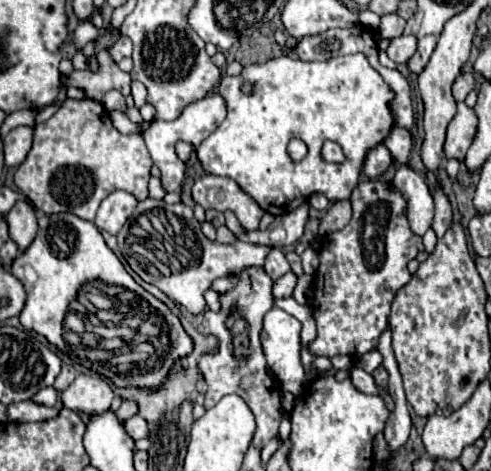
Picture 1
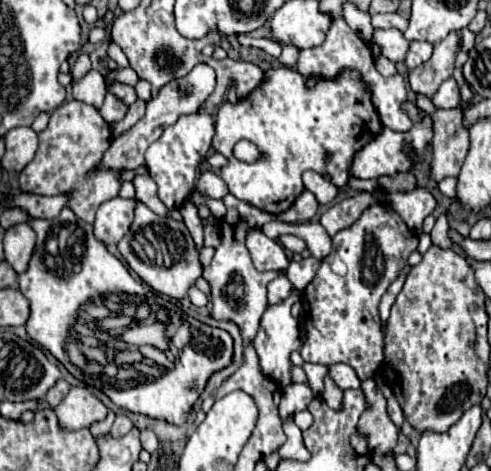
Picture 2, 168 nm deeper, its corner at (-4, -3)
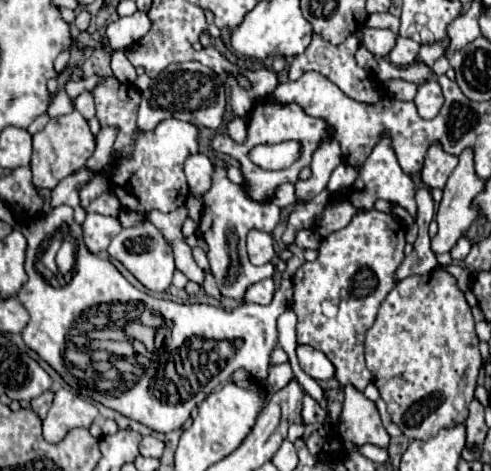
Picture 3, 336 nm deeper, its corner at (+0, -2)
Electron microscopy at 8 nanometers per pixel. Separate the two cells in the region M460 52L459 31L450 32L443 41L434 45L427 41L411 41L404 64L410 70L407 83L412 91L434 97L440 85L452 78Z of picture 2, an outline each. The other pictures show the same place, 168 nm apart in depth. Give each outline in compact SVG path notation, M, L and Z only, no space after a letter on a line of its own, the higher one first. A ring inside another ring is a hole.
M459 31L450 32L443 41L434 44L430 59L409 71L407 83L412 91L428 98L434 97L440 85L452 78L456 69L456 57L460 52Z
M411 41L410 50L407 50L404 64L409 70L416 69L416 67L430 59L432 52L432 43L427 43L427 41Z

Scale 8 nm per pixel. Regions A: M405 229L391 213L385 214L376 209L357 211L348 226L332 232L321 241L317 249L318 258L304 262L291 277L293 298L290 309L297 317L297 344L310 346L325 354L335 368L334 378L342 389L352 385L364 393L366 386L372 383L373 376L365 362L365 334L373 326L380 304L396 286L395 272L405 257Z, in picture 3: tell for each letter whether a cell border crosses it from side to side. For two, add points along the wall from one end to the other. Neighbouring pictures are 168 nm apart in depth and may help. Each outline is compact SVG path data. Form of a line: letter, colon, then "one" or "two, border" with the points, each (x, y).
A: one

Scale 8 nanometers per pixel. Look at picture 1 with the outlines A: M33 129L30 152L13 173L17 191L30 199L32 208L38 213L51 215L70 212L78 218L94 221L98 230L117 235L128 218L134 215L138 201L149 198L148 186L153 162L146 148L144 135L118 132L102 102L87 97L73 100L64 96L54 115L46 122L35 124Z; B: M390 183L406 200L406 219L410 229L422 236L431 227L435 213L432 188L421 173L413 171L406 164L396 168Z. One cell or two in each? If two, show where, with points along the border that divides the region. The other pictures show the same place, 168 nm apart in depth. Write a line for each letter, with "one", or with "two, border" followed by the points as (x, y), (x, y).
A: two, border (138, 200), (131, 193), (122, 189), (115, 189), (99, 204), (94, 220)
B: one

